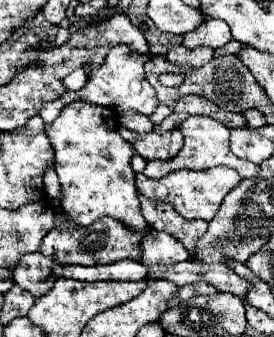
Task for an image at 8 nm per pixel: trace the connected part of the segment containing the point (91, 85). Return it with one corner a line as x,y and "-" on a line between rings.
117,44
113,46
113,50
109,50
105,62
101,66
95,66
91,70
91,76
87,80
87,86
79,92
65,92
59,98
47,102
47,106
43,106
43,110
39,110
39,116
45,122
53,122
59,112
69,104
74,102
75,98
85,98
91,104
99,104
99,106
111,106
117,112
121,110
133,110
133,112
141,112
145,116
151,116
157,108
157,98
155,98
155,90
149,84
145,76
145,62
151,56
143,56
143,54
131,54
131,50
125,44

